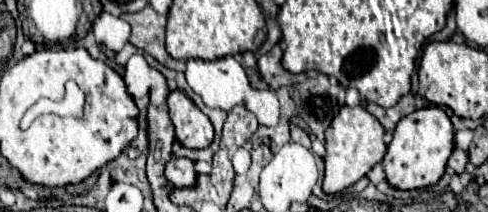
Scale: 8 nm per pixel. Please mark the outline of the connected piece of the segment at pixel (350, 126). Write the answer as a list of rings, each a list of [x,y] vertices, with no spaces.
[[[363,105],[357,107],[343,107],[333,119],[331,127],[325,129],[325,181],[323,181],[323,191],[327,195],[341,193],[343,189],[355,185],[361,177],[365,177],[387,153],[387,145],[383,141],[383,127],[381,123],[369,115]]]

